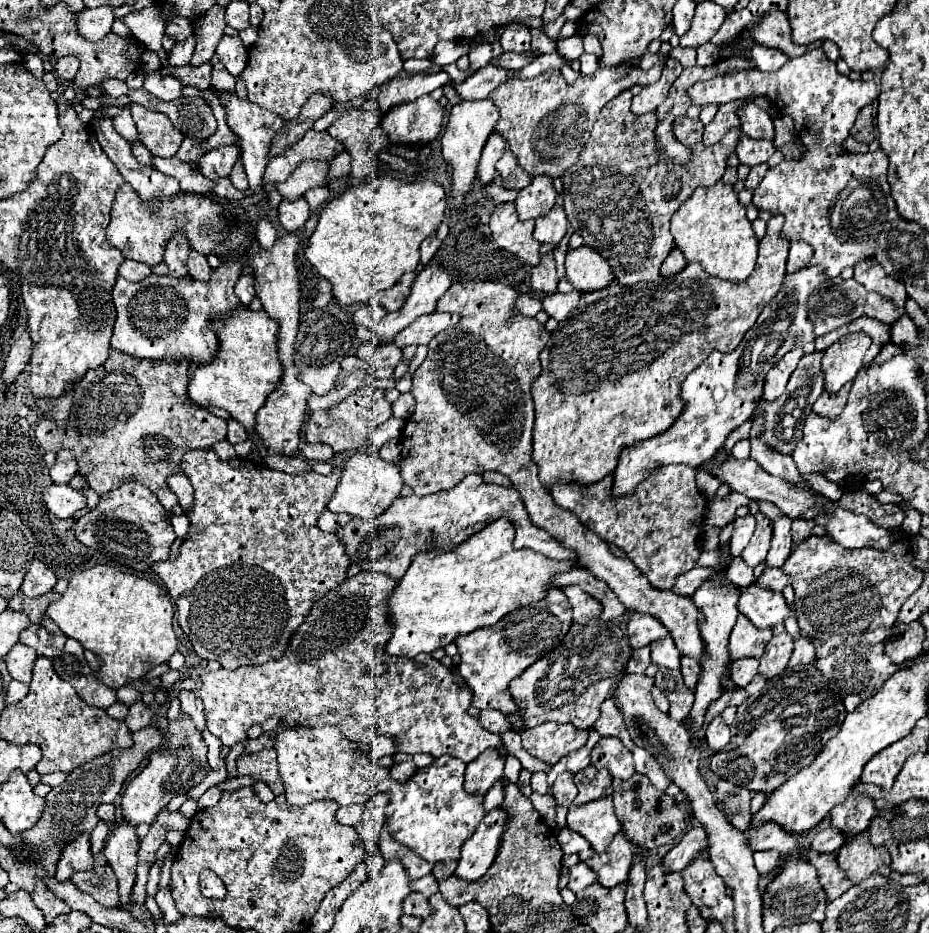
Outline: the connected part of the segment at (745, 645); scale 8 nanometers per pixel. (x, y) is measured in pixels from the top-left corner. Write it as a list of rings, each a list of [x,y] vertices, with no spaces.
[[[744,615],[738,617],[732,633],[730,633],[730,641],[728,641],[728,651],[730,651],[730,659],[740,659],[740,657],[760,657],[766,643],[770,641],[772,631],[770,629],[756,629],[752,625],[752,621]]]

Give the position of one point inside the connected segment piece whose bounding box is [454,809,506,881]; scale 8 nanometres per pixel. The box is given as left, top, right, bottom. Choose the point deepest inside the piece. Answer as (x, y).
(478, 852)

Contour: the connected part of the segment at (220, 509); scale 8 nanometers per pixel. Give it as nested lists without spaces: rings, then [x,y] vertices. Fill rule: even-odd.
[[[190,451],[184,461],[182,461],[182,473],[190,479],[192,487],[194,487],[194,505],[188,511],[188,519],[190,519],[190,531],[180,547],[180,555],[176,561],[164,561],[164,563],[154,563],[154,571],[160,575],[160,579],[164,581],[164,585],[168,587],[170,595],[176,601],[176,609],[178,609],[178,625],[182,627],[182,631],[188,635],[194,651],[198,657],[202,659],[214,659],[218,661],[222,667],[226,669],[236,669],[242,665],[262,665],[270,659],[280,659],[286,651],[286,645],[290,641],[290,637],[296,633],[296,629],[300,627],[300,623],[306,619],[306,615],[310,613],[312,605],[316,599],[320,599],[326,591],[336,589],[344,579],[346,579],[346,569],[350,565],[346,553],[344,553],[344,545],[338,541],[338,537],[334,533],[324,533],[318,529],[316,519],[318,513],[328,505],[328,501],[332,499],[332,493],[340,481],[340,473],[342,467],[334,465],[330,475],[318,475],[314,471],[308,471],[304,475],[288,475],[282,471],[274,471],[266,465],[254,465],[250,463],[250,459],[240,459],[240,457],[232,457],[228,461],[222,461],[214,455],[214,451]]]

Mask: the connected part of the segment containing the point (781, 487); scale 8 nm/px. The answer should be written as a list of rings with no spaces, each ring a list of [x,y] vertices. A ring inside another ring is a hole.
[[[730,457],[728,461],[724,461],[722,465],[712,465],[712,463],[704,463],[702,469],[710,471],[712,475],[716,475],[720,481],[728,483],[732,487],[732,491],[738,491],[750,499],[756,499],[756,501],[770,501],[774,503],[786,517],[790,519],[796,519],[796,517],[802,517],[802,519],[812,519],[814,517],[814,509],[818,509],[818,503],[816,499],[810,501],[810,497],[806,497],[806,493],[794,493],[794,489],[790,489],[790,485],[786,485],[784,481],[778,481],[778,477],[770,477],[770,473],[766,473],[754,459],[734,459]]]

